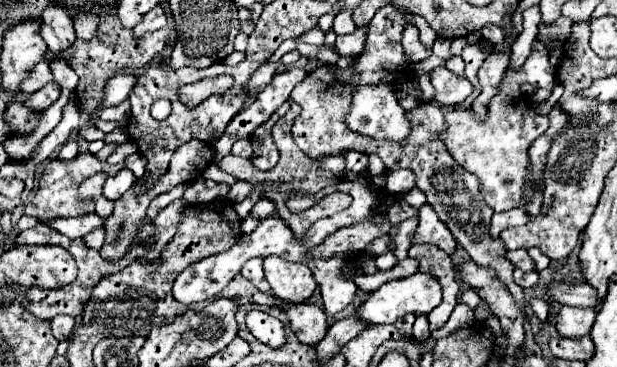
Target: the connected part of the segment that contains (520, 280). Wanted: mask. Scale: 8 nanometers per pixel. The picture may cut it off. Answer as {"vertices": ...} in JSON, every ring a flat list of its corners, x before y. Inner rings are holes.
{"vertices":[[515,270,515,282,521,286,521,288,531,288,531,286,535,286,537,284,537,280,539,280,539,276,537,276,537,272,535,270,531,270,531,272,523,272,523,270]]}

